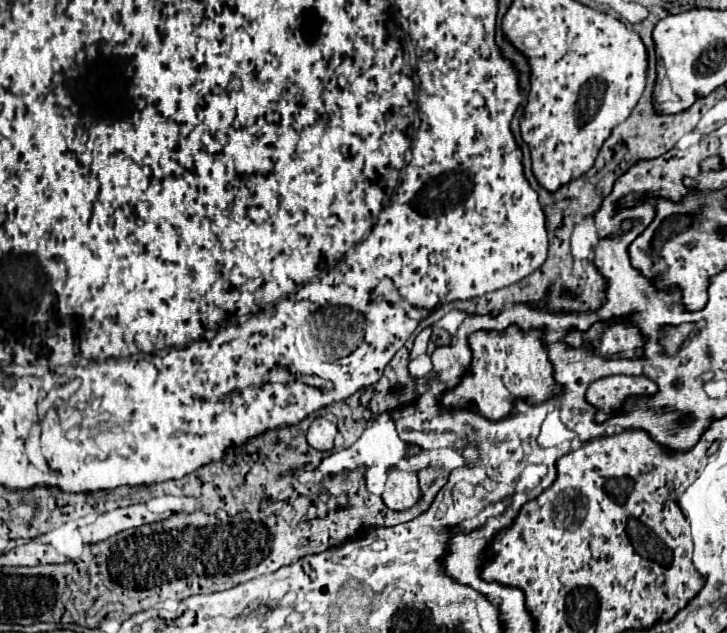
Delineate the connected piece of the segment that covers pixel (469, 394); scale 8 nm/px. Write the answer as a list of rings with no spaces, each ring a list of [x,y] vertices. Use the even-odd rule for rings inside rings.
[[[510,325],[504,331],[474,331],[468,337],[468,345],[472,351],[470,369],[454,389],[446,389],[442,393],[440,405],[446,409],[476,409],[488,421],[500,421],[512,415],[514,401],[538,405],[562,391],[554,381],[544,329],[522,331],[518,325]]]

